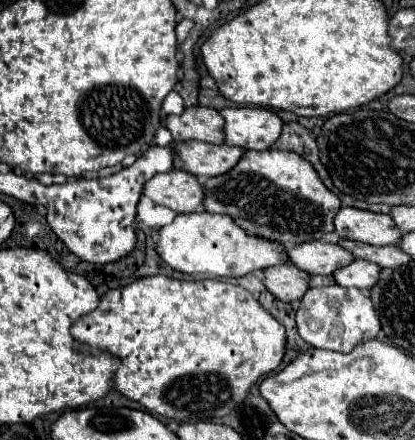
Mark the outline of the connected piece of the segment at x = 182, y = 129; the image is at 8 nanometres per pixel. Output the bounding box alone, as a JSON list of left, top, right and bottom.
[165,107,223,143]

